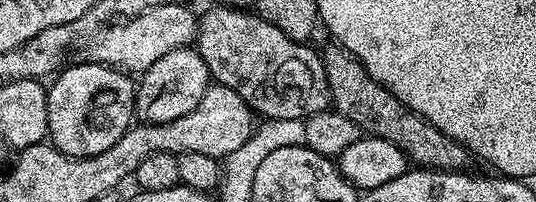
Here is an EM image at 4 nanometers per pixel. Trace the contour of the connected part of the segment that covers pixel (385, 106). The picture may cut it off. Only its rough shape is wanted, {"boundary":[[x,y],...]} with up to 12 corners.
{"boundary":[[346,47],[323,51],[331,103],[410,164],[471,159],[379,85]]}

